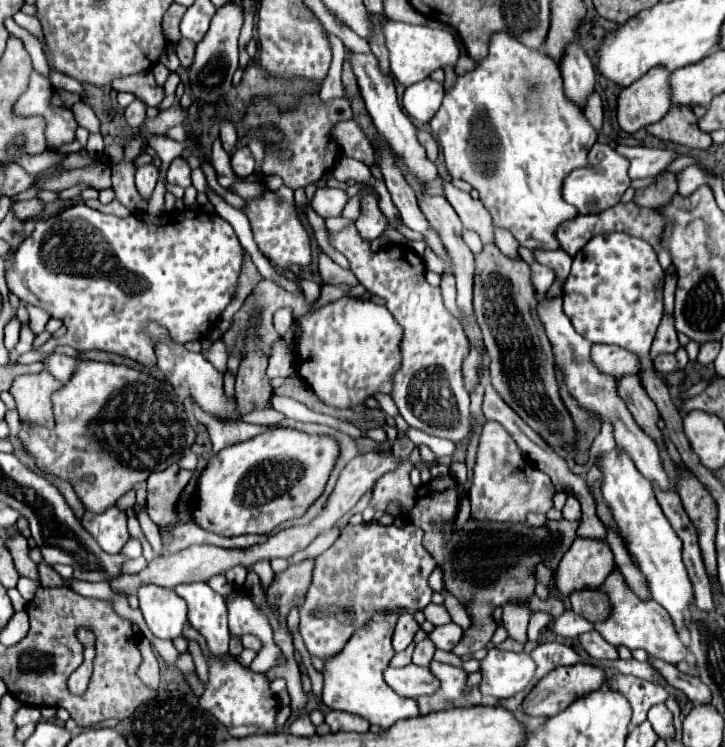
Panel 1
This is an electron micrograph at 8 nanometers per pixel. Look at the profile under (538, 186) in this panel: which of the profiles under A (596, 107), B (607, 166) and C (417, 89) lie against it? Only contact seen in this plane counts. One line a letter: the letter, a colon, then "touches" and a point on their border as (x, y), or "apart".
A: touches (589, 121)
B: touches (569, 173)
C: touches (438, 108)

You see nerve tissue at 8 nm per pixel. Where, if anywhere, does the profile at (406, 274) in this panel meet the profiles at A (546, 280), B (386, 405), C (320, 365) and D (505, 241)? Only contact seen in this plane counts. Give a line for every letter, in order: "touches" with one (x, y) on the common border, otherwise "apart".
A: apart
B: touches (394, 404)
C: touches (399, 345)
D: apart

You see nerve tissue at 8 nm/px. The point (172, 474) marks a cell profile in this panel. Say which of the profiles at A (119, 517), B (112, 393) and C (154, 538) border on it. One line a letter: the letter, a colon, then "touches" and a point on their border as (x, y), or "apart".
A: apart
B: touches (159, 471)
C: touches (151, 519)

